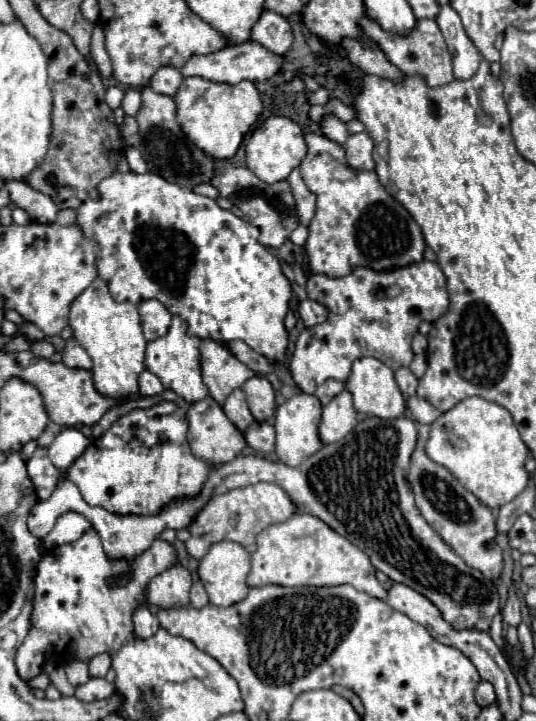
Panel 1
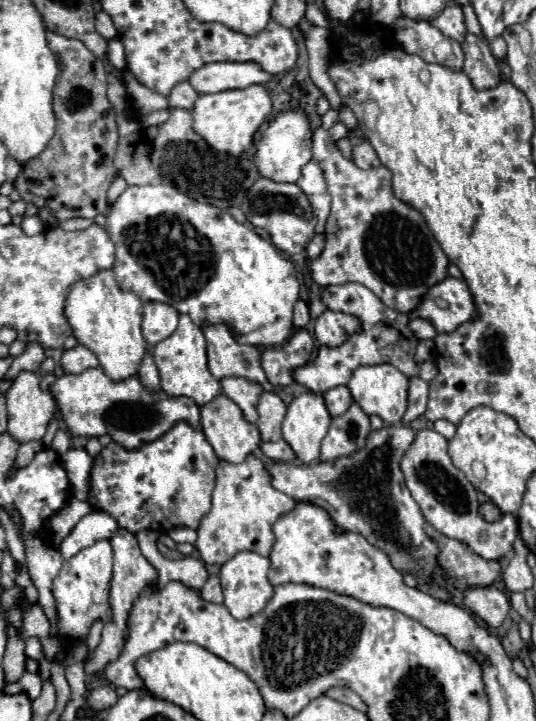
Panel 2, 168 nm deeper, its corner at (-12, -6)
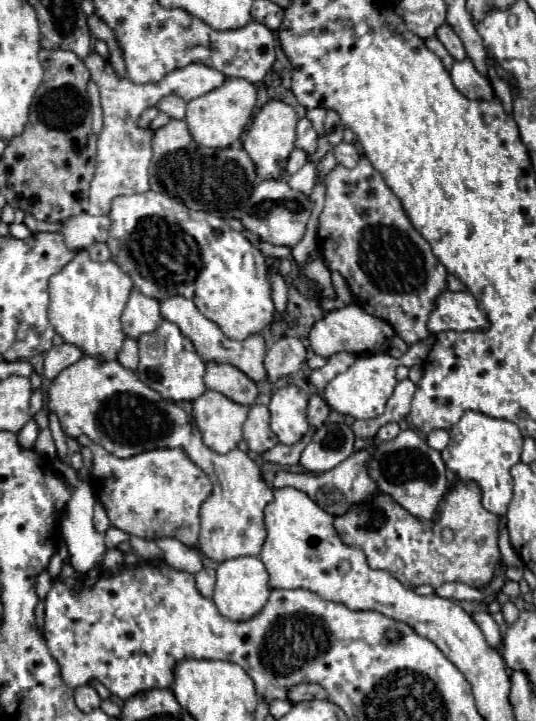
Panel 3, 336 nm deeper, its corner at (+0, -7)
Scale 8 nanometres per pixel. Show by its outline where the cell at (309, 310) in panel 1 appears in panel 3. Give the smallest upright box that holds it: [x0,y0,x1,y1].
[310,304,394,358]

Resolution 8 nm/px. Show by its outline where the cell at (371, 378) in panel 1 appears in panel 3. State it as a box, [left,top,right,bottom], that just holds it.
[322,334,436,418]

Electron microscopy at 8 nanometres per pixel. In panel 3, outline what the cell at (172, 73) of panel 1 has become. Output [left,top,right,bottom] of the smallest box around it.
[158,96,186,120]

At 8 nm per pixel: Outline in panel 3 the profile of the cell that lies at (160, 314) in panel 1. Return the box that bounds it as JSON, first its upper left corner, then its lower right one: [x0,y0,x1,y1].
[122,288,162,338]

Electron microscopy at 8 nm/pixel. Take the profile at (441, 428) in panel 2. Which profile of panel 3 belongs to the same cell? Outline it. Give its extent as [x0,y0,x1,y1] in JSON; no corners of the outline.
[428,430,450,452]

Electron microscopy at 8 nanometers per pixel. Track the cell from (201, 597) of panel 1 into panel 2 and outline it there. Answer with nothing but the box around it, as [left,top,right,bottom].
[200,575,224,603]

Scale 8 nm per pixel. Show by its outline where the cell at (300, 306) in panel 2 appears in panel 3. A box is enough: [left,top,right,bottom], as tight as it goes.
[268,270,288,312]

